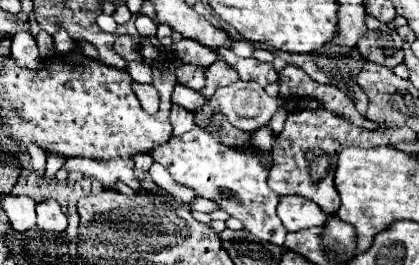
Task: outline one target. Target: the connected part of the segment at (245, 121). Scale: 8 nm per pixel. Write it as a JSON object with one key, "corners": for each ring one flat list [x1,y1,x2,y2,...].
{"corners":[[236,81,234,85,220,87,208,103,214,109,220,109,226,119,242,131,268,125,280,109,280,101,266,95,256,81]]}

